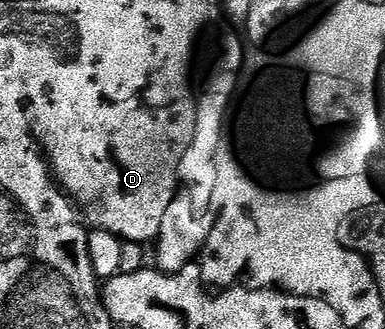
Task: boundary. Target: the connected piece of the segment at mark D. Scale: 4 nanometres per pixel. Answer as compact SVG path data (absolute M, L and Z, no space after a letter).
M76 83L73 95L53 93L53 101L45 101L41 109L30 112L29 123L41 153L51 166L52 176L80 206L90 226L111 232L125 243L156 242L161 235L163 215L167 215L167 207L171 207L179 189L179 170L173 166L173 153L169 153L173 146L168 143L167 132L157 138L154 136L145 109L137 109L137 105L129 105L129 109L109 109L109 105L101 105L101 97L97 97L93 85L81 87Z

